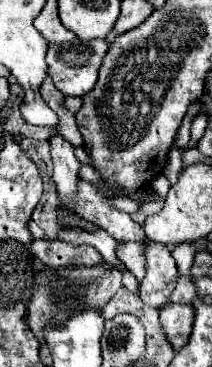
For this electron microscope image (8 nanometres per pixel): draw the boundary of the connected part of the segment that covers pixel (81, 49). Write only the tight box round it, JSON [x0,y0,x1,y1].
[48,38,110,96]

